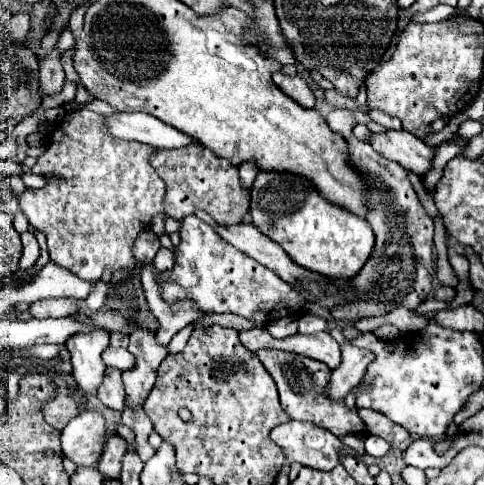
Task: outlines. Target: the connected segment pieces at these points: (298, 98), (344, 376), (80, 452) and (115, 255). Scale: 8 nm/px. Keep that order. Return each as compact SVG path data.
M276 72L276 74L272 74L272 80L274 80L274 84L284 92L284 94L288 94L294 102L298 102L300 106L306 106L306 108L314 108L314 102L316 102L316 98L314 98L314 94L312 94L312 90L308 88L308 84L296 74L296 76L286 76L286 74L282 74L282 72Z
M336 326L330 330L330 336L342 348L342 364L332 370L332 378L328 384L328 396L332 400L342 400L354 386L358 386L366 374L368 364L372 364L374 354L352 346L352 342L342 334L342 328Z
M82 412L60 434L62 454L78 466L94 466L104 450L104 418L98 412Z
M88 108L66 114L48 134L46 152L34 164L34 172L52 174L52 180L40 190L26 190L20 196L20 208L28 222L46 234L50 260L66 266L84 280L98 280L106 270L134 270L136 258L132 254L138 234L150 226L154 216L164 216L166 188L162 178L150 164L154 148L140 142L112 138L106 130L106 118Z

